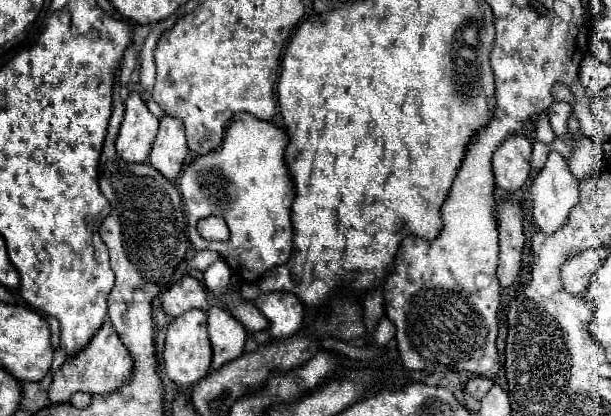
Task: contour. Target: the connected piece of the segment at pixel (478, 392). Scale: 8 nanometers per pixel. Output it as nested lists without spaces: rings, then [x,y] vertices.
[[[471,378],[467,384],[465,384],[465,394],[473,396],[475,400],[481,400],[493,386],[493,380],[489,378]]]

